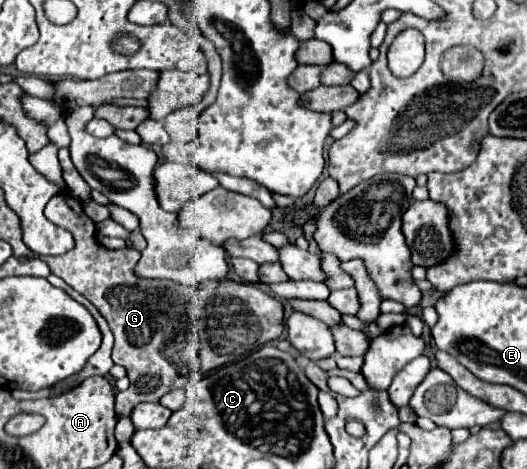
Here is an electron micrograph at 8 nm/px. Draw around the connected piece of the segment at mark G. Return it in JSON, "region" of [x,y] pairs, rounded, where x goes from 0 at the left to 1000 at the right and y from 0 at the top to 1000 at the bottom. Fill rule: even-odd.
{"region":[[[106,414],[91,431],[83,461],[137,495],[144,516],[137,537],[83,550],[99,584],[159,627],[216,708],[213,768],[239,785],[247,810],[247,827],[220,840],[224,887],[247,887],[258,861],[304,857],[323,832],[349,827],[364,793],[364,768],[376,768],[376,793],[395,793],[490,746],[539,704],[531,640],[478,606],[421,597],[368,614],[323,597],[262,597],[250,571],[266,550],[266,533],[250,525],[209,533],[186,520],[178,473],[163,461],[156,431],[129,414]]]}

